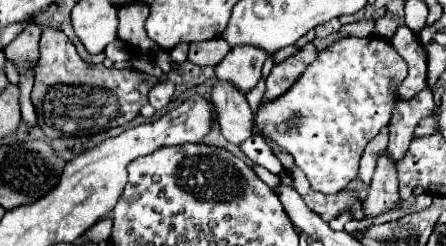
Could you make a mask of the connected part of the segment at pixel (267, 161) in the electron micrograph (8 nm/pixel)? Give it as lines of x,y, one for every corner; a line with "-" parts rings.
251,136
245,144
241,144
241,150
245,152
245,156
249,160
253,160
255,164
267,168
271,174
279,176
283,172
283,166
279,164
279,160
271,152
271,148
267,148
267,144
263,142
261,136

